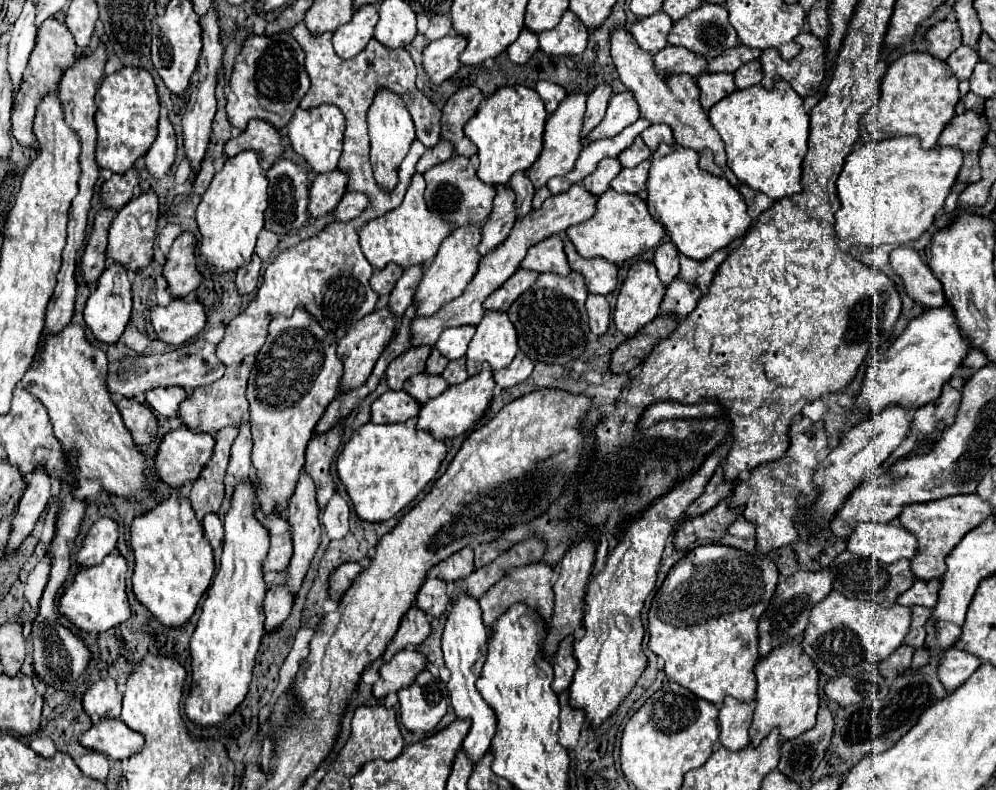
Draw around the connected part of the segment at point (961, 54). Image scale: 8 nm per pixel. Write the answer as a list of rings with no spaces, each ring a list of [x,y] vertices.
[[[962,44],[958,50],[954,50],[954,52],[950,54],[950,58],[948,58],[946,62],[948,62],[948,66],[952,68],[954,76],[956,76],[958,80],[964,80],[964,78],[970,78],[970,74],[972,74],[972,70],[974,70],[974,66],[976,66],[978,60],[980,60],[980,58],[978,58],[976,48]]]

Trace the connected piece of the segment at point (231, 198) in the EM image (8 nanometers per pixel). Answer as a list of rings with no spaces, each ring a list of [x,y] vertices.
[[[246,150],[228,158],[220,172],[214,174],[204,192],[196,222],[202,234],[200,256],[214,272],[236,272],[250,262],[260,230],[264,228],[264,210],[268,208],[268,178],[260,166],[258,152]]]

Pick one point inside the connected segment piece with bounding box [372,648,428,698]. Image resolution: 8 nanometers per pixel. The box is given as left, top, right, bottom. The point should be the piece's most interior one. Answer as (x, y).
(401, 671)

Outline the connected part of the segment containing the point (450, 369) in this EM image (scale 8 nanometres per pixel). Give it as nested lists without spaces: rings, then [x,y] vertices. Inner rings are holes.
[[[460,358],[460,360],[452,360],[448,362],[446,370],[442,372],[442,376],[446,378],[448,384],[460,384],[468,378],[468,372],[466,372],[466,360]]]

